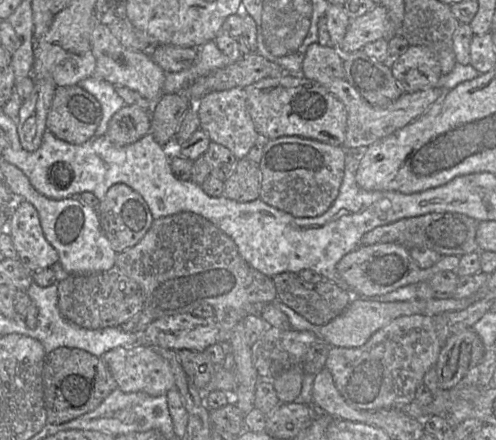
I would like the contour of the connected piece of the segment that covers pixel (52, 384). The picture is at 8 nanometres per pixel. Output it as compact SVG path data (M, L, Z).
M60 347L48 353L43 367L43 389L48 424L62 424L95 410L118 388L102 357L79 348Z

